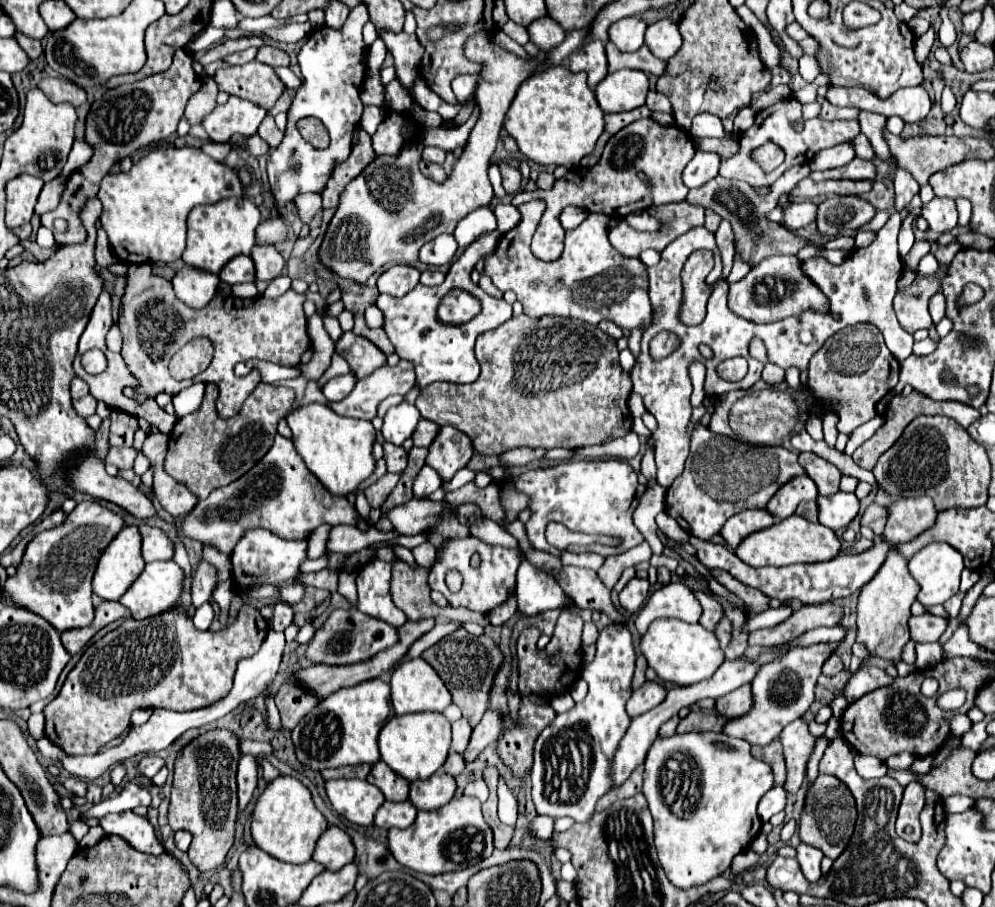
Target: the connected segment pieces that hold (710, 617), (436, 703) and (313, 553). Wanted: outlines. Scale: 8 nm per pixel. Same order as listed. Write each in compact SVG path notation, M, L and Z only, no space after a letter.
M694 589L694 595L696 595L696 599L698 599L700 605L702 605L702 617L700 617L698 623L700 623L704 629L714 631L716 623L724 617L722 605L720 605L716 599L712 599L710 595L706 595L706 593L698 591L698 589Z
M422 657L400 663L392 673L390 687L396 715L420 711L442 713L452 703L444 681Z
M318 527L308 539L308 559L318 559L326 553L326 539L330 527Z

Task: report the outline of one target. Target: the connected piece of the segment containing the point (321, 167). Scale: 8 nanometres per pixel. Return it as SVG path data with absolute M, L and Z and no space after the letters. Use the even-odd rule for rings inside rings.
M358 5L350 11L342 31L330 31L328 27L314 29L298 55L304 83L288 109L284 139L276 149L270 151L266 163L270 187L278 207L294 205L294 199L302 193L322 193L334 169L350 155L352 135L358 129L358 121L364 109L358 91L366 75L366 45L362 41L362 27L366 21L368 9L366 5ZM302 117L316 117L326 121L326 129L332 137L328 149L316 149L310 143L304 143L304 137L296 129L296 121Z

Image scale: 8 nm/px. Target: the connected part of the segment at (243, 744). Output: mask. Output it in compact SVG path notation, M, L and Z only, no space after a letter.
M240 741L240 753L242 755L254 755L254 757L264 757L272 753L272 747L262 741Z

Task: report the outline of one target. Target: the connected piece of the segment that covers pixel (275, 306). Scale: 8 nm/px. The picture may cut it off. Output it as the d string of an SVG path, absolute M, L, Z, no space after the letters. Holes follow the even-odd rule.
M128 265L126 291L120 305L118 327L122 331L122 357L130 373L138 381L136 387L128 387L126 395L136 403L154 399L158 393L178 395L192 383L214 383L220 391L216 411L222 419L234 417L250 393L240 393L240 385L234 385L234 365L244 359L266 359L278 365L296 365L302 353L310 347L306 331L306 315L302 305L304 293L288 289L278 299L258 295L254 299L240 299L234 295L216 293L214 299L202 309L190 309L184 305L172 289L172 283L164 277L152 275L150 265ZM194 337L208 337L214 343L214 359L202 375L190 381L176 381L168 373L168 363L174 353Z

